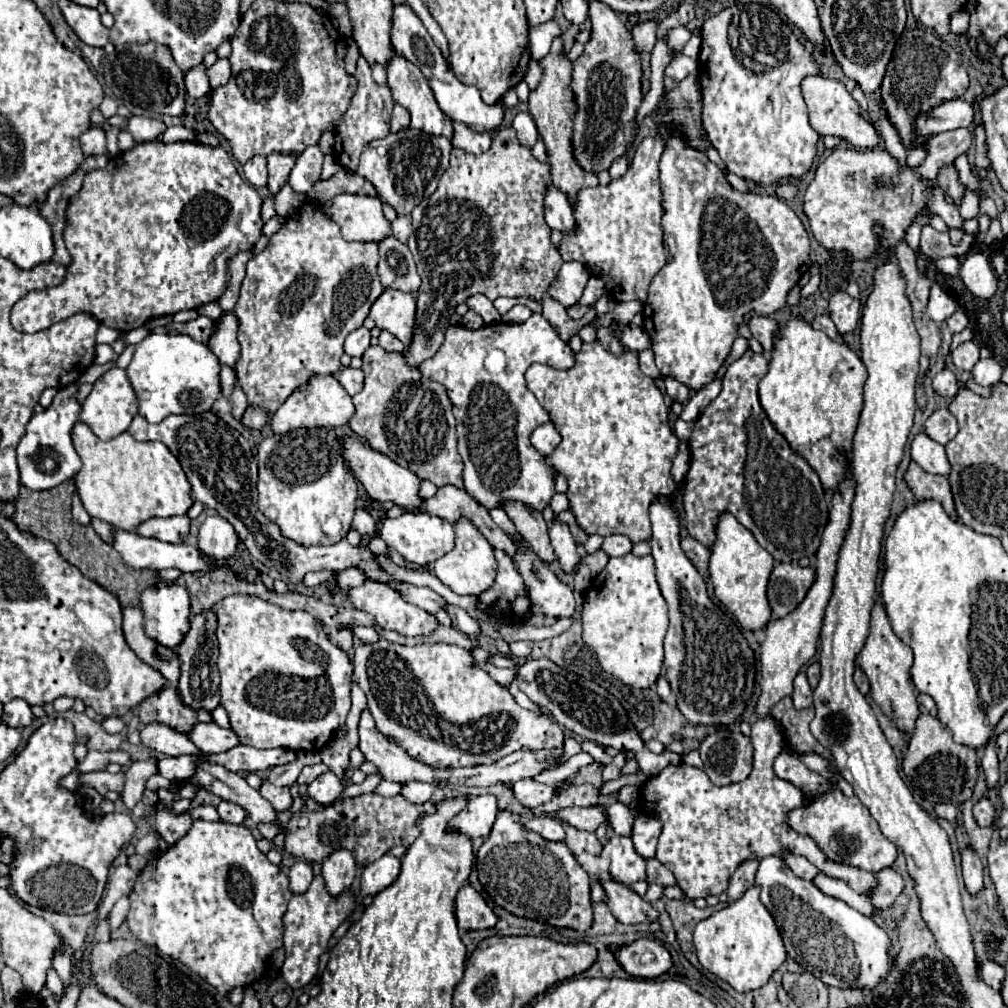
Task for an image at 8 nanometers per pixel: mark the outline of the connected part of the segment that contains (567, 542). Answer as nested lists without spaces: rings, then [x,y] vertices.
[[[554,519],[552,525],[550,525],[550,543],[556,551],[556,557],[558,557],[558,563],[562,565],[564,573],[572,573],[574,567],[578,565],[578,559],[580,555],[576,553],[576,541],[568,529],[566,523]]]

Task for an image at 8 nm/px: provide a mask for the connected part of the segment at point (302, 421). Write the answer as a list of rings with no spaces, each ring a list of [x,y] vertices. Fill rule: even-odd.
[[[314,375],[302,389],[296,389],[286,403],[280,405],[280,409],[272,415],[272,431],[274,433],[286,433],[290,429],[298,427],[340,427],[348,425],[350,417],[354,415],[354,403],[352,397],[344,391],[344,387],[336,381],[334,375]]]

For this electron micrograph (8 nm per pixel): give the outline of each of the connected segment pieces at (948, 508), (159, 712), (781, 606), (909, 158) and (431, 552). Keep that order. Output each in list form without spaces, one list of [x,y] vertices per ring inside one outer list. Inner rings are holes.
[[[910,461],[908,469],[906,469],[906,483],[910,487],[910,491],[916,495],[918,501],[922,499],[934,499],[940,501],[944,511],[956,519],[956,511],[954,511],[954,499],[952,499],[952,491],[948,485],[948,479],[944,475],[934,475],[934,473],[926,473],[916,461]]]
[[[170,687],[142,701],[138,707],[138,717],[144,725],[160,723],[184,735],[190,733],[190,725],[196,725],[198,721],[202,723],[212,721],[212,715],[208,711],[202,711],[202,709],[192,711],[186,705],[182,705],[176,689],[170,689]]]
[[[776,563],[768,581],[768,601],[774,617],[786,617],[790,611],[794,611],[802,599],[806,597],[810,585],[814,581],[814,569],[812,567],[800,567],[796,563]]]
[[[946,101],[938,107],[934,107],[928,113],[920,113],[918,117],[914,117],[914,149],[908,149],[906,155],[906,163],[910,167],[918,167],[928,153],[928,141],[930,137],[942,133],[942,131],[954,131],[960,127],[970,127],[972,125],[972,117],[974,117],[974,109],[966,103],[966,101]]]
[[[404,513],[398,519],[386,519],[380,529],[380,537],[406,561],[424,565],[432,563],[432,557],[442,557],[442,553],[450,553],[450,549],[454,549],[454,523],[430,513]]]

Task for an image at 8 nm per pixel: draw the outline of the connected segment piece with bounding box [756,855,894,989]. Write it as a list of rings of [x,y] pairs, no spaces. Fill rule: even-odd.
[[[772,855],[760,861],[756,885],[762,887],[762,903],[780,919],[782,939],[788,957],[798,961],[808,973],[814,973],[824,985],[840,989],[876,989],[890,969],[894,969],[892,941],[874,919],[848,907],[844,901],[824,895],[810,881],[796,877],[780,857]]]

